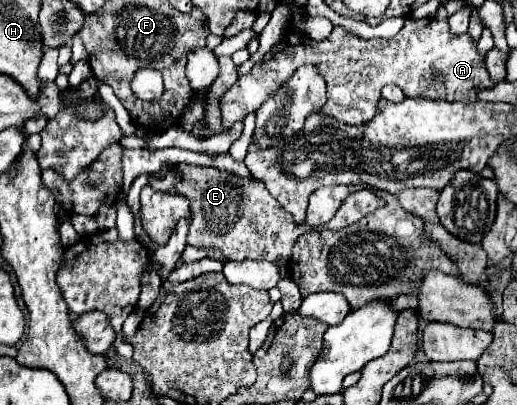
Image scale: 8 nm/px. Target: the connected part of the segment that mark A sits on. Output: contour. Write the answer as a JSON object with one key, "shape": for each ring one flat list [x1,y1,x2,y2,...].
{"shape":[[405,18,405,26,393,38,373,38,361,40,347,34,341,26,335,26,331,36,323,42,299,36,287,40,287,36,277,44,277,50,269,58,261,60,251,68,247,76,241,76,233,88,221,98,221,116,225,126,245,120,249,112,255,112,269,96,277,94,277,88,293,76,293,72,303,66,313,64,321,72,327,84,327,102,319,110,323,116,333,116,351,126,369,122,377,112,377,102,381,98,381,88,385,84,399,86,409,98,431,98,431,100,461,100,475,102,477,92,491,88,489,74,483,66,483,56,477,54,475,44,469,34,451,36,449,24,435,18]]}

